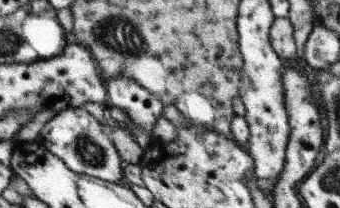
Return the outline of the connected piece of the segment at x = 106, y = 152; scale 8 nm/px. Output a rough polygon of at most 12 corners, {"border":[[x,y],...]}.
{"border":[[61,110],[38,140],[74,173],[125,183],[102,120]]}

